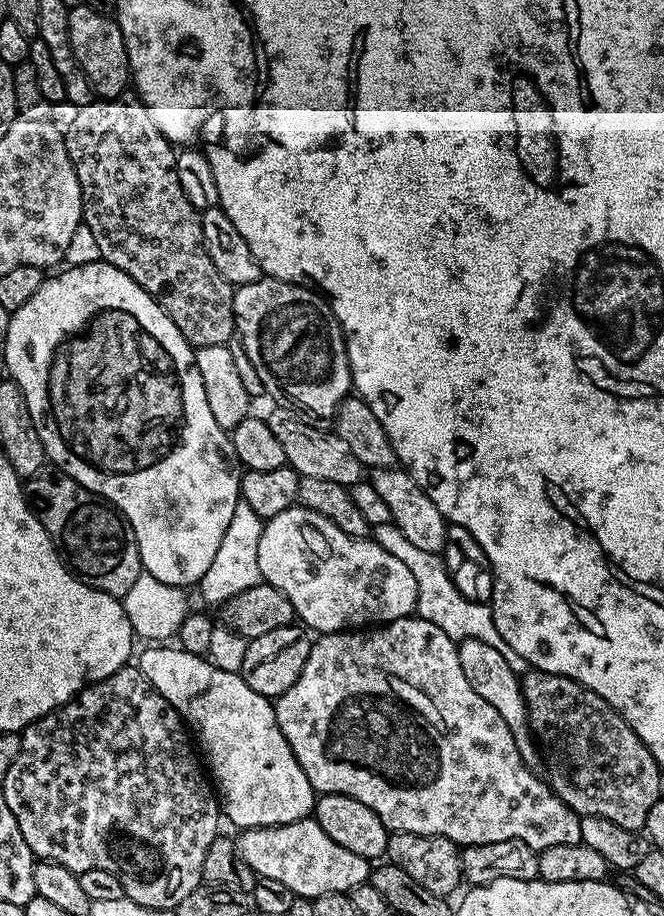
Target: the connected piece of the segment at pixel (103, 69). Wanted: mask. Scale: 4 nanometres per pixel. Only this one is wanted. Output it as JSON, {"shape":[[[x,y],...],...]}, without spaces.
{"shape":[[[78,2],[68,9],[70,18],[70,50],[74,50],[74,58],[78,66],[86,74],[93,93],[101,100],[119,100],[130,88],[130,73],[128,70],[128,55],[126,42],[112,16],[98,14],[98,10],[90,10],[83,2]]]}

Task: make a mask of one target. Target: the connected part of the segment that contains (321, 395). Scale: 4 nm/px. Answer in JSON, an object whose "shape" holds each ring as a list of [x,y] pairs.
{"shape":[[[262,278],[258,282],[239,285],[233,291],[232,301],[236,336],[242,342],[250,362],[254,362],[258,378],[262,378],[267,399],[272,399],[273,405],[289,408],[293,416],[299,416],[310,424],[324,426],[327,420],[328,423],[335,421],[340,403],[353,391],[352,367],[348,361],[344,332],[327,299],[301,284]]]}

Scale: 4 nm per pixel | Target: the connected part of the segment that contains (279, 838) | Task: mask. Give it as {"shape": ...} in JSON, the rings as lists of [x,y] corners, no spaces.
{"shape":[[[314,818],[278,826],[243,829],[236,840],[236,848],[242,854],[246,866],[250,866],[257,877],[274,878],[284,883],[297,898],[350,893],[354,886],[362,886],[370,880],[370,861],[362,858],[362,854],[354,854],[338,846],[338,842],[329,838],[326,830],[322,830]]]}

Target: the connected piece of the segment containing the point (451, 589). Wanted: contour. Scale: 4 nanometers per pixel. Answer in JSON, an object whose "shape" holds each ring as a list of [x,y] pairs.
{"shape":[[[393,523],[375,525],[371,539],[375,540],[378,546],[382,546],[386,554],[394,554],[394,558],[406,562],[410,574],[414,574],[414,578],[420,583],[415,615],[426,622],[434,622],[434,626],[438,626],[438,630],[446,633],[451,640],[457,642],[477,640],[486,642],[486,646],[494,646],[494,650],[498,650],[498,654],[502,654],[502,658],[510,662],[510,670],[514,670],[517,674],[529,671],[528,660],[514,651],[510,642],[502,638],[502,634],[498,634],[498,626],[494,626],[491,607],[488,604],[470,602],[470,598],[462,598],[462,594],[458,594],[458,586],[450,582],[450,574],[446,570],[443,559],[437,553],[418,550],[418,546],[413,546],[407,540],[406,534],[402,534],[402,530],[398,530],[398,526]]]}

